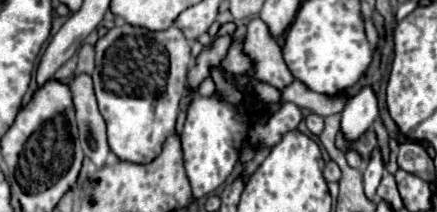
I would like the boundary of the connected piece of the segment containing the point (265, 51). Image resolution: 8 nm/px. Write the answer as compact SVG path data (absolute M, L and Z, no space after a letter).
M254 17L248 23L248 35L246 35L246 51L252 55L254 61L254 77L266 83L272 83L274 87L288 87L294 81L294 75L290 73L288 65L282 59L282 49L278 45L278 39L270 33L268 25Z

